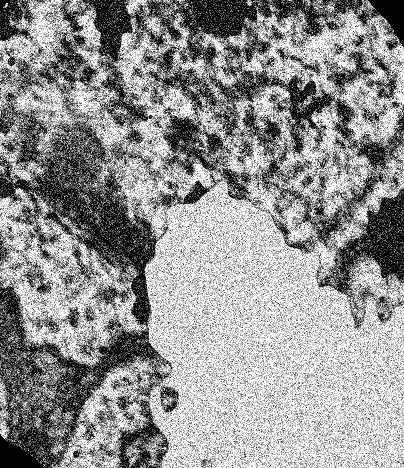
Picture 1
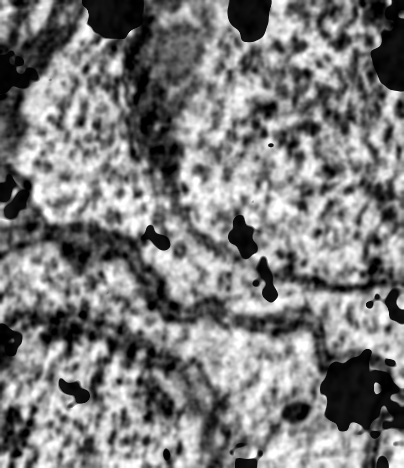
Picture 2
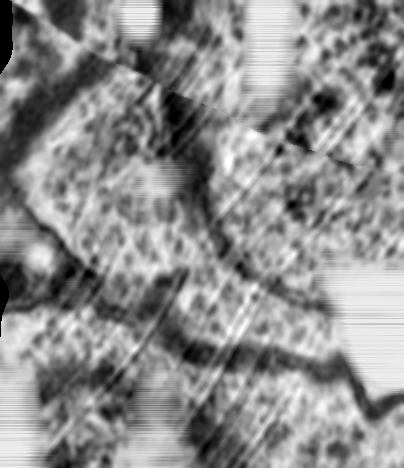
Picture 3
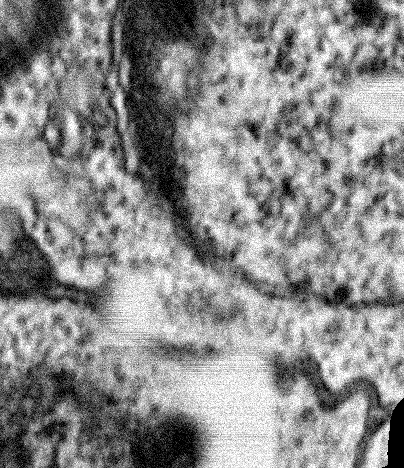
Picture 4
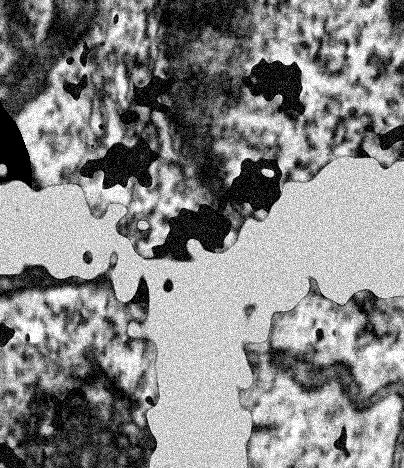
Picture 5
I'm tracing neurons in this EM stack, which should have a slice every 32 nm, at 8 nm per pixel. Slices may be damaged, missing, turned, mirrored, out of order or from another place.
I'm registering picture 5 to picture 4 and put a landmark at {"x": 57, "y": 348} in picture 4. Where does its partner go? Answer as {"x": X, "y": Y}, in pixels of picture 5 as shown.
{"x": 84, "y": 328}

